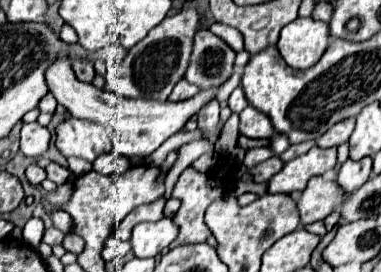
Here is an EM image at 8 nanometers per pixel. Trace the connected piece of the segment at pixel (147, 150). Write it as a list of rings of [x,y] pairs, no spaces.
[[[62,56],[46,70],[48,90],[54,94],[58,104],[62,104],[74,118],[86,118],[108,126],[116,132],[116,152],[124,156],[150,156],[166,138],[180,132],[184,124],[198,114],[198,108],[206,106],[206,102],[216,98],[216,90],[200,90],[196,96],[182,102],[158,102],[148,98],[118,98],[112,92],[94,88],[90,84],[80,82],[72,70],[72,58]]]

